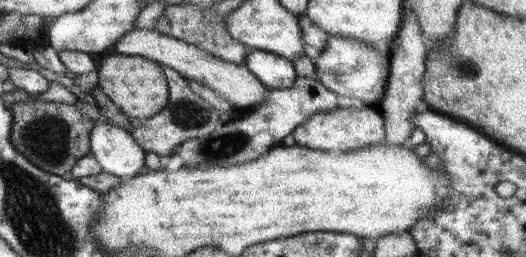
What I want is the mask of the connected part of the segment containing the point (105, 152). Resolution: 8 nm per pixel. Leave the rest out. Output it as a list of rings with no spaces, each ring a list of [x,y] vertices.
[[[79,99],[74,102],[74,106],[79,108],[81,113],[93,122],[89,136],[90,152],[99,162],[99,165],[104,172],[119,177],[129,178],[148,172],[148,170],[145,170],[146,165],[144,164],[144,157],[146,156],[147,151],[141,146],[138,146],[138,143],[134,140],[132,134],[111,122],[102,120],[101,114],[97,111],[97,108],[93,107],[89,102]]]

